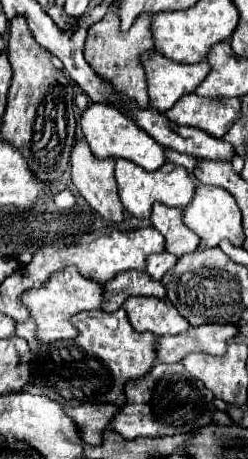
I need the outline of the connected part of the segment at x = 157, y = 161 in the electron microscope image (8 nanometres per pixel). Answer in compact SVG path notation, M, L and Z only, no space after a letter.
M92 103L82 113L80 125L84 131L84 139L88 141L92 153L100 159L106 159L106 157L128 159L146 171L156 171L166 163L166 147L162 147L154 137L144 133L144 129L140 129L130 117L124 117L124 113L120 113L110 103Z

